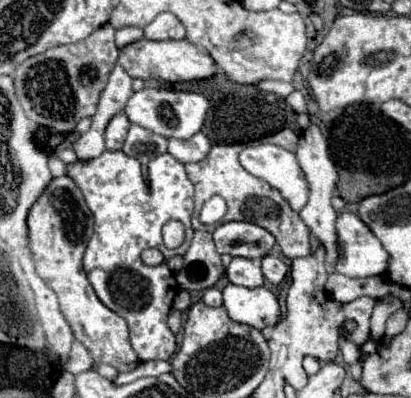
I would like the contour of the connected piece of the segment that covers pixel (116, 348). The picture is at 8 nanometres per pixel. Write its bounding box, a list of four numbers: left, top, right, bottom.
[29,176,141,372]

